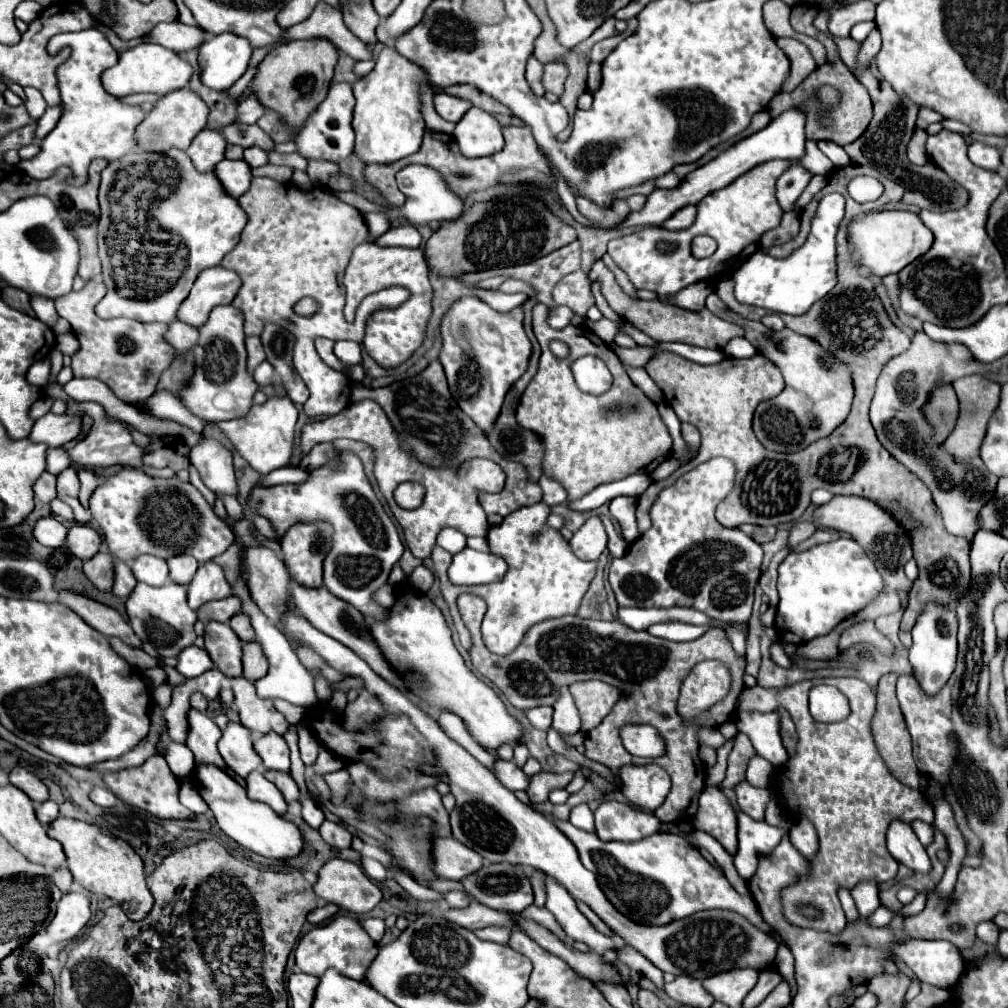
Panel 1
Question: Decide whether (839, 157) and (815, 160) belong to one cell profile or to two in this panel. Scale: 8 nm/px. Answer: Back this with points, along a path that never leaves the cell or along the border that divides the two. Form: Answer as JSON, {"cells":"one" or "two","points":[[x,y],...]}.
{"cells":"two","points":[[817,142],[819,149],[832,161],[835,169]]}

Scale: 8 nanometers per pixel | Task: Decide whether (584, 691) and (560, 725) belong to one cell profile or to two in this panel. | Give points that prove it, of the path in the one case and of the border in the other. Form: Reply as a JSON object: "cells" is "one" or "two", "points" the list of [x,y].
{"cells":"two","points":[[569,686],[570,693],[574,698],[576,707],[578,708],[580,714],[580,731]]}

